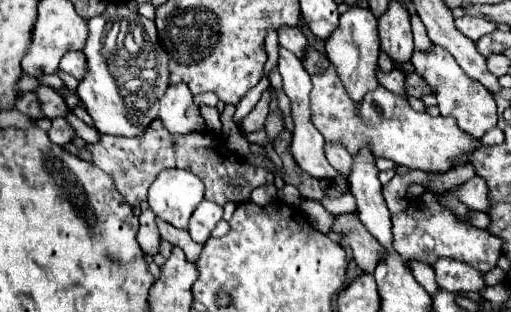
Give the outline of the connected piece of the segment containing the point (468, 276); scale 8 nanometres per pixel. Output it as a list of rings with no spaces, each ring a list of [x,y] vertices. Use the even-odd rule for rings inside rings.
[[[440,258],[432,264],[436,272],[438,288],[448,292],[480,292],[486,288],[484,274],[470,266],[452,258]]]

